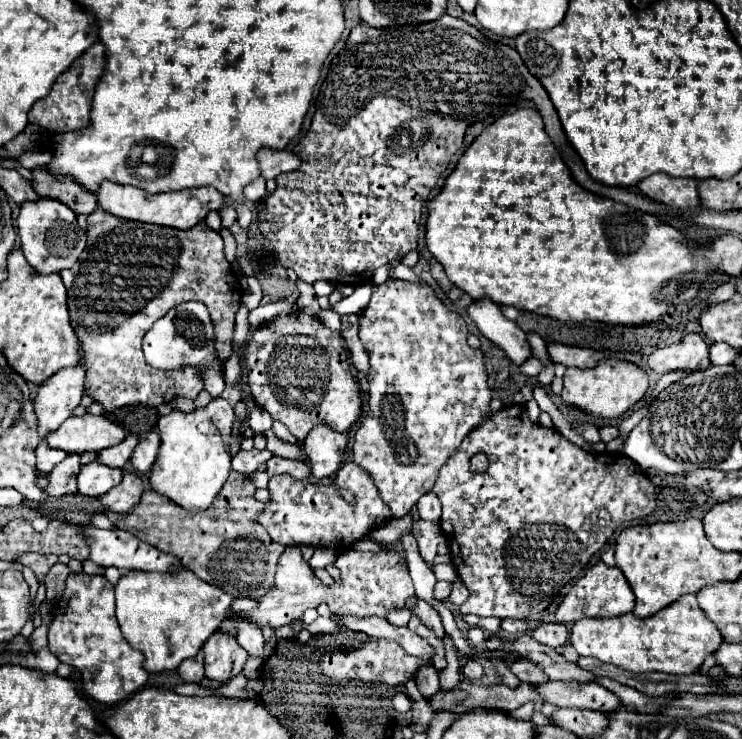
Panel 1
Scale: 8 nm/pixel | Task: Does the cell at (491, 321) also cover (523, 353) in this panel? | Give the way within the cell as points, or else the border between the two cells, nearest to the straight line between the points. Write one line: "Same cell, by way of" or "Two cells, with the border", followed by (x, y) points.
Same cell, by way of (503, 339)

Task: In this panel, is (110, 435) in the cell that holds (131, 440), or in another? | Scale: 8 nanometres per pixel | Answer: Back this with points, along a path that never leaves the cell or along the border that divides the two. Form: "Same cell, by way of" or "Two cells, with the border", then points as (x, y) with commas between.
Two cells, with the border (98, 453), (101, 450), (104, 450), (105, 448), (110, 448), (111, 446), (116, 446), (117, 444), (120, 444), (121, 440), (125, 439), (127, 432)

